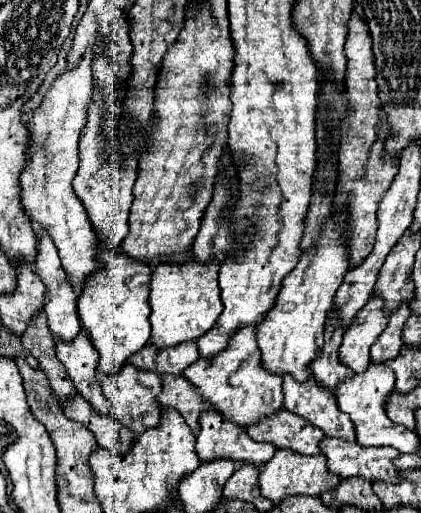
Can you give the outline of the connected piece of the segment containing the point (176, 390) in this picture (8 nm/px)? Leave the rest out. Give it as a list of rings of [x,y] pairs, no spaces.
[[[161,376],[163,390],[157,396],[157,402],[161,408],[177,408],[189,428],[197,434],[199,432],[199,416],[201,412],[209,410],[209,404],[193,392],[193,384],[185,380],[185,376]]]

